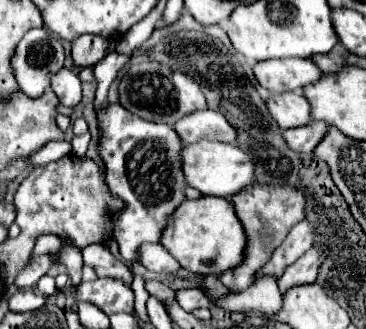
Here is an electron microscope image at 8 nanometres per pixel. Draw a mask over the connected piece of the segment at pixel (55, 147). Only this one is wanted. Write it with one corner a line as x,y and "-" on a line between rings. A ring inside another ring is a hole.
62,140
62,142
48,142
48,144
46,144
44,148
40,148
36,154
32,154
30,164
34,164
34,166
46,164
46,162
58,160
58,158
64,156
66,152
72,152
70,142
66,142
66,140

